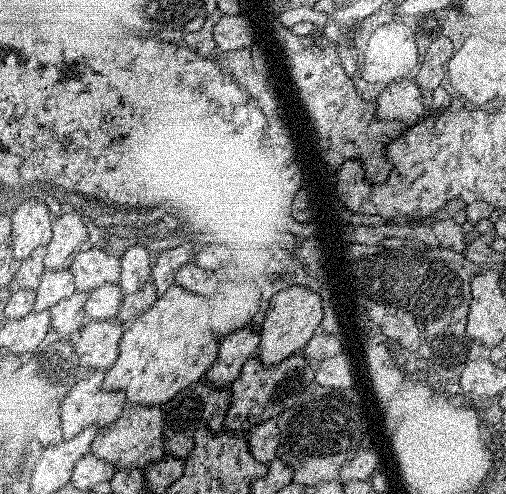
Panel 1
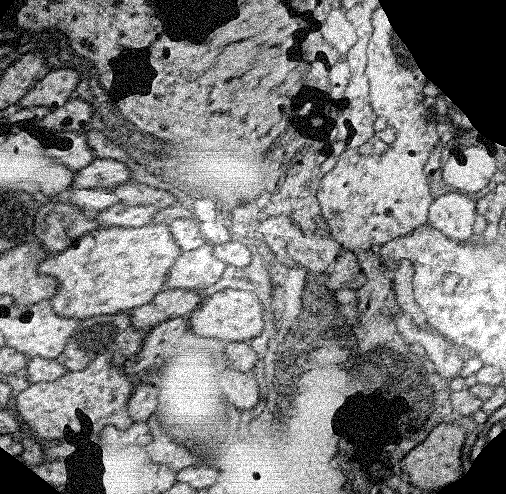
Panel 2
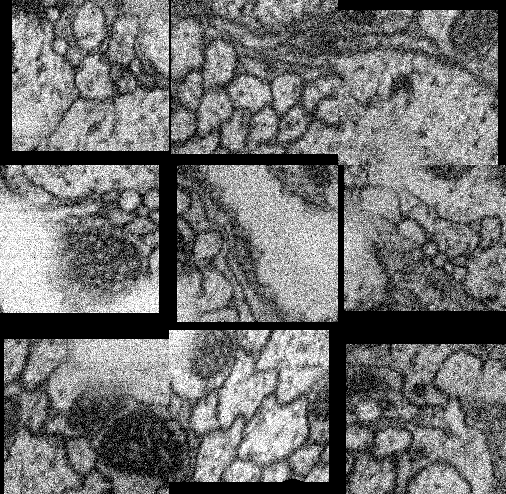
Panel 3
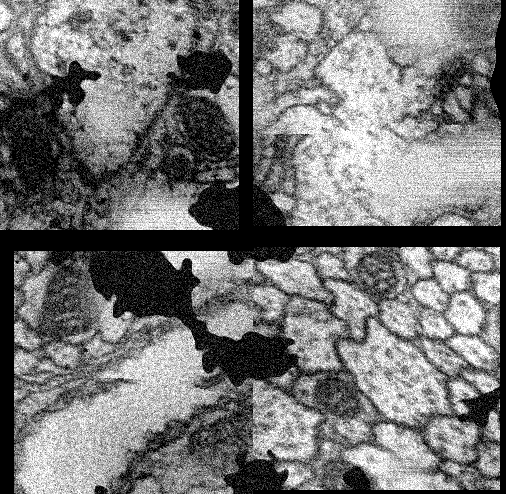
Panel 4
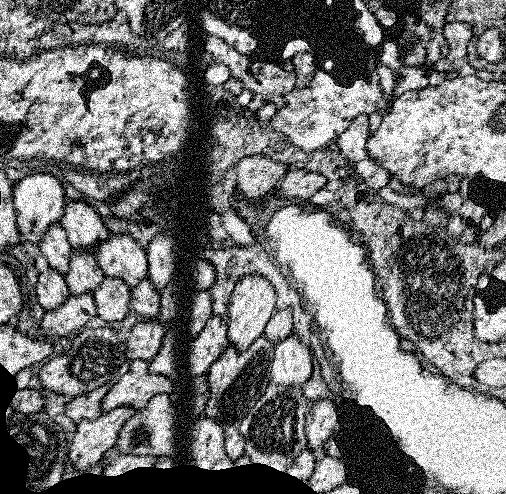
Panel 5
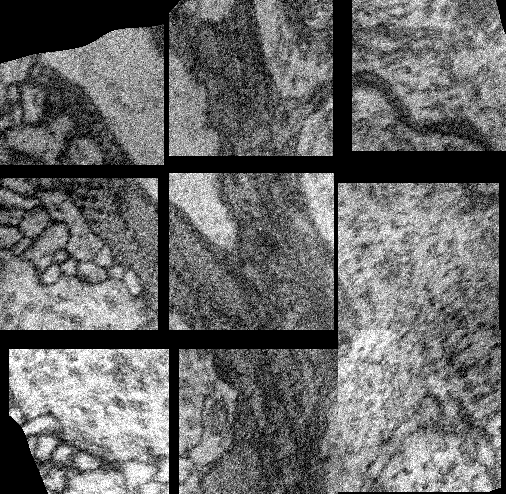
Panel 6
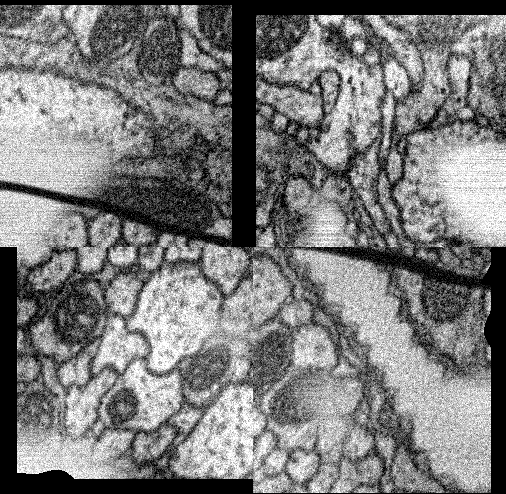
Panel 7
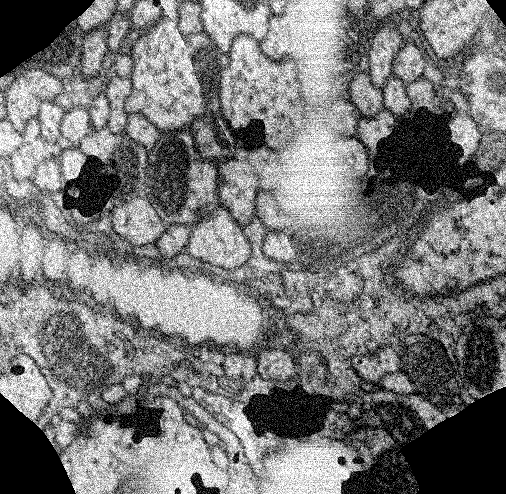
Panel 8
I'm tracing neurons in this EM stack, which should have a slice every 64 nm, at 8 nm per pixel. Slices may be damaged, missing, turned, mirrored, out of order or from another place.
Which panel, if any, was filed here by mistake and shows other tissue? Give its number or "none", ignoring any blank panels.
6

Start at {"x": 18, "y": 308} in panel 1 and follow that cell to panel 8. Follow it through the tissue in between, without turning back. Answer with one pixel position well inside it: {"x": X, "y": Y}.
{"x": 408, "y": 66}

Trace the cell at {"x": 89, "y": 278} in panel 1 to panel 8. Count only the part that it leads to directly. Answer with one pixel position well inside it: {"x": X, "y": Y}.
{"x": 374, "y": 135}

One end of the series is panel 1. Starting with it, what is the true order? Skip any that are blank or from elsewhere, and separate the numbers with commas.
1, 2, 3, 4, 5, 7, 8

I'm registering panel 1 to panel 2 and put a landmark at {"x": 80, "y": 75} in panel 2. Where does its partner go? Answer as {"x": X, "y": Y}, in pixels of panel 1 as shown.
{"x": 43, "y": 192}

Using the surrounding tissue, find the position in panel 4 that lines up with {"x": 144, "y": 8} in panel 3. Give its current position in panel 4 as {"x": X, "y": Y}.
{"x": 484, "y": 215}

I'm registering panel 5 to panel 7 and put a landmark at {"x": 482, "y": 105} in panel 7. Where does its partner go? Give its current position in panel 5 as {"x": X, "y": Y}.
{"x": 487, "y": 63}

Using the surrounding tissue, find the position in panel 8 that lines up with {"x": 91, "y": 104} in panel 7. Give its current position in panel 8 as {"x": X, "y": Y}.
{"x": 450, "y": 276}

